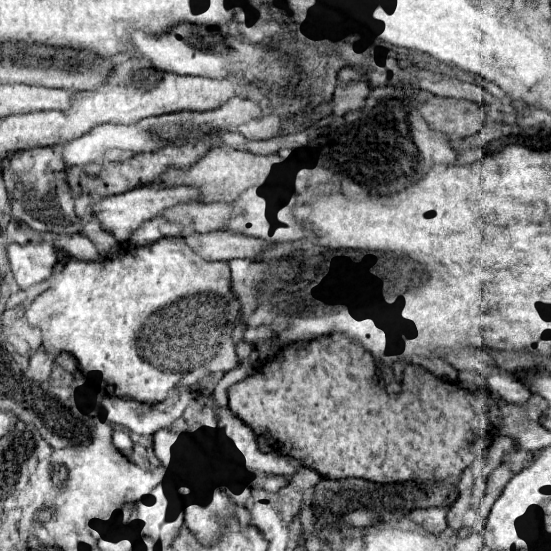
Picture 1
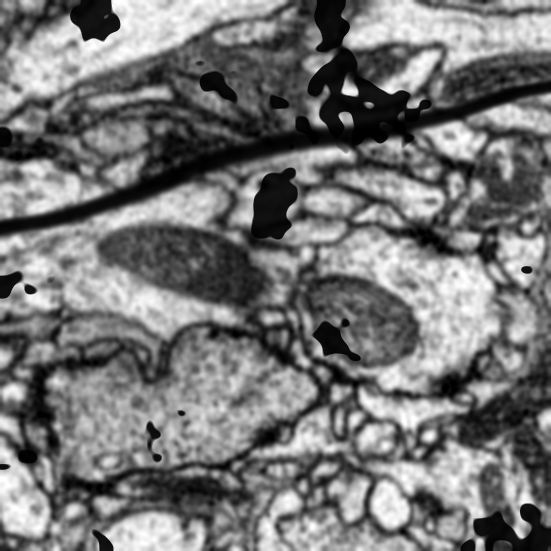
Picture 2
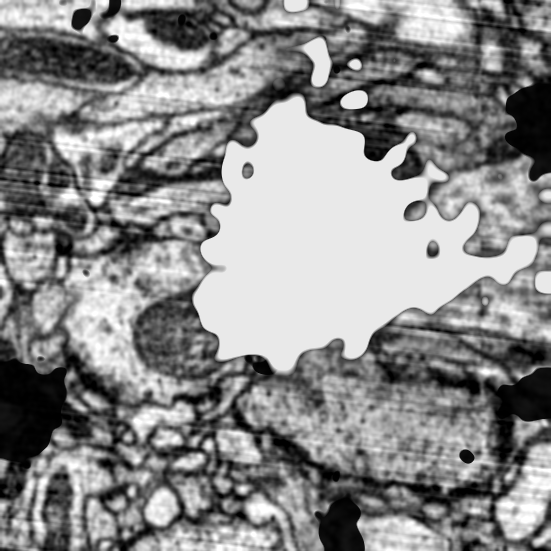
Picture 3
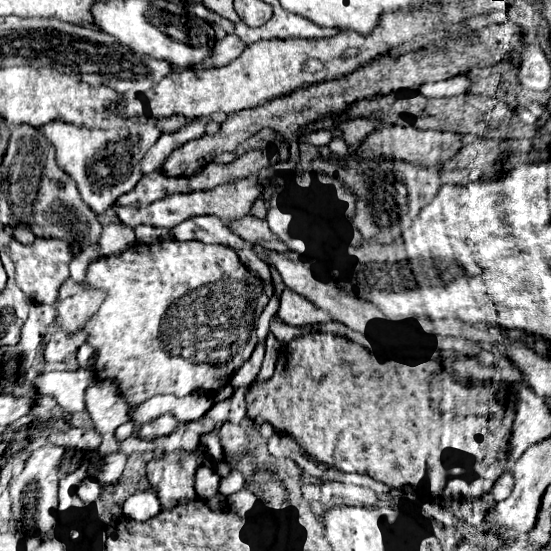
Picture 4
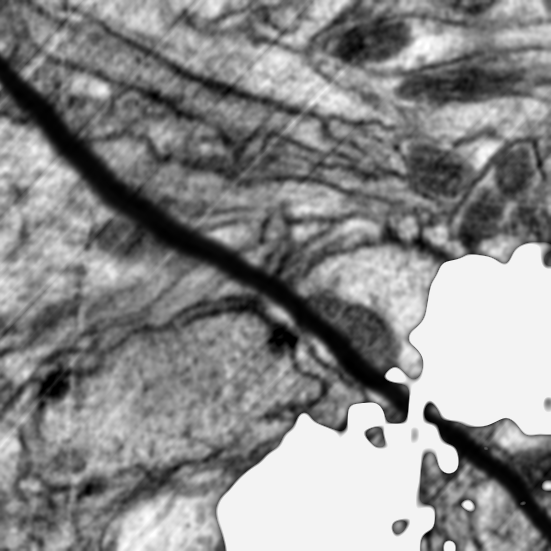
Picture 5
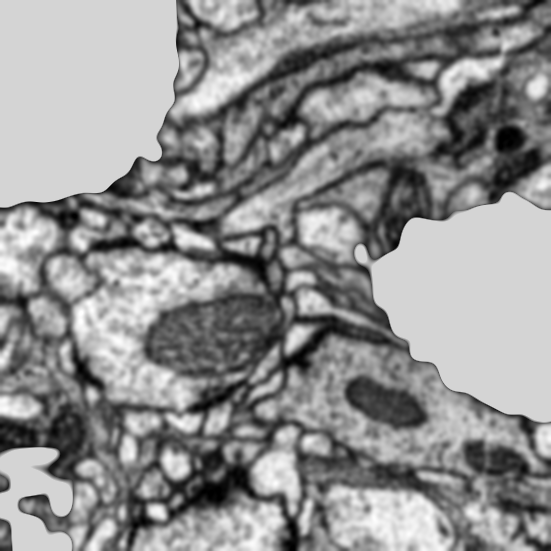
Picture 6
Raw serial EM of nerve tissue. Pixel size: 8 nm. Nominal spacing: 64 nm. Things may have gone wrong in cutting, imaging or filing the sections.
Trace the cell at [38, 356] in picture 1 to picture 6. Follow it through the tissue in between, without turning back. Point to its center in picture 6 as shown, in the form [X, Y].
[48, 321]

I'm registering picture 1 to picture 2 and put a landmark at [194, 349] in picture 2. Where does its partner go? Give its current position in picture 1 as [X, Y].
[349, 354]

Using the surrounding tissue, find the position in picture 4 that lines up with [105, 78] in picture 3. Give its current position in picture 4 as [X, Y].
[114, 73]

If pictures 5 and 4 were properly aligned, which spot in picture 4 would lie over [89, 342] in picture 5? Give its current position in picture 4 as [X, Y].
[482, 354]

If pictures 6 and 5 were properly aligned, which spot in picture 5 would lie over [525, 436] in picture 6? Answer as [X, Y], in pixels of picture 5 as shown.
[28, 431]

